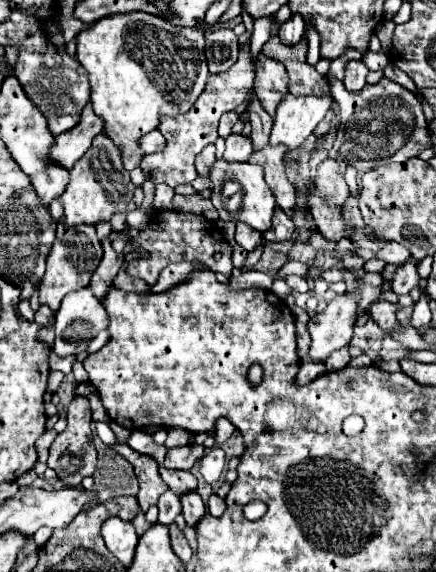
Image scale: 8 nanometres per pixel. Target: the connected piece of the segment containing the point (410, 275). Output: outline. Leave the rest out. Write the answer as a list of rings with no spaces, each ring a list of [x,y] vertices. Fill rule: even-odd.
[[[412,260],[412,262],[408,262],[408,264],[404,264],[402,268],[396,270],[394,280],[392,280],[392,292],[398,294],[398,296],[408,294],[414,286],[418,286],[418,282],[420,282],[420,278],[418,278],[418,272],[416,272],[416,264]]]

